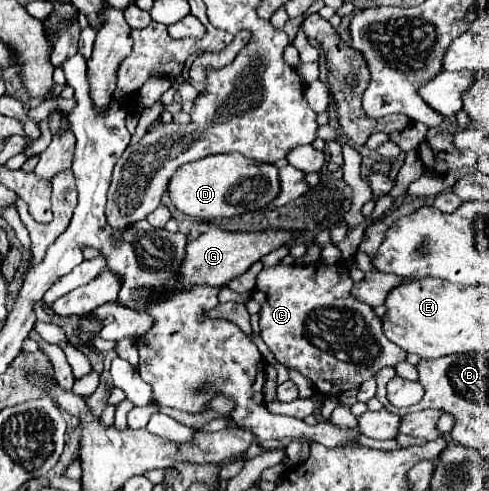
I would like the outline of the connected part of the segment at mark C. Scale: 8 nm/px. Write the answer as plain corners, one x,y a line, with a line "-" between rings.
317,261
311,265
277,265
271,269
263,269
257,275
255,287
251,291
251,297
261,303
259,335
265,345
271,349
281,365
285,365
287,369
295,369
303,377
307,377
323,397
359,389
361,383
371,379
377,369
397,365
407,357
401,347
397,347
383,335
381,319
373,313
373,309
365,303
355,303
355,299
351,299
351,287
353,281
345,263
327,265

